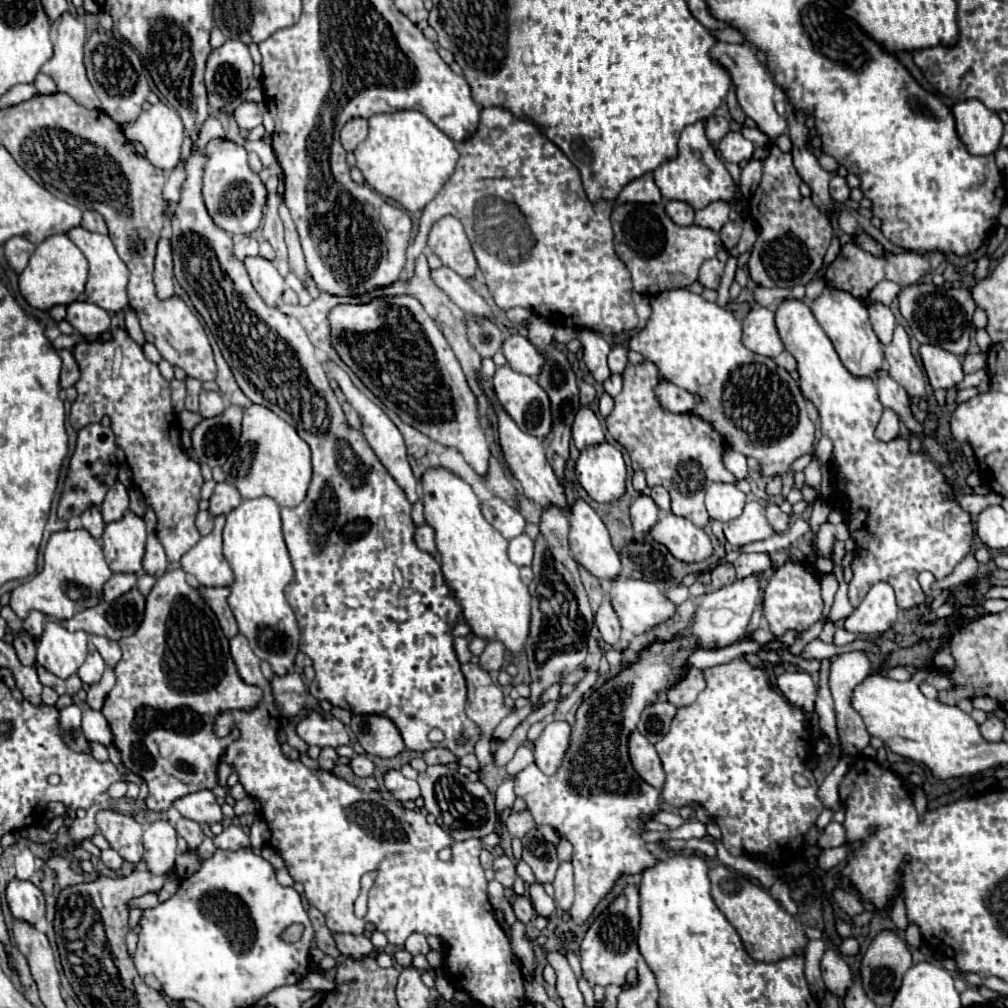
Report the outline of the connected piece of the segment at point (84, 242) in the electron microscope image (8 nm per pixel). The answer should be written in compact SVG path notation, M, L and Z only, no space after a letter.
M77 226L77 228L71 228L67 232L69 240L85 254L87 262L89 262L89 280L87 280L87 288L85 288L85 294L87 298L101 306L103 310L107 312L119 312L123 308L129 306L129 300L127 300L127 282L129 282L129 270L127 266L123 264L123 260L117 256L111 240L105 236L105 234L97 234L97 232L89 232L85 230L83 226Z

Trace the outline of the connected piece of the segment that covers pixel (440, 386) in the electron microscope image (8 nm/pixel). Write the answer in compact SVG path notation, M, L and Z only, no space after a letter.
M397 294L367 304L337 304L329 310L329 326L339 358L389 410L435 442L455 448L479 476L489 472L491 442L485 438L477 398L443 332L417 298Z

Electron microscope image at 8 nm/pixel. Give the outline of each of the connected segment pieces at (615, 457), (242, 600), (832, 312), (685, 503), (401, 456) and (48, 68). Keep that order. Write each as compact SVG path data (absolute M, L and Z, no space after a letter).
M609 442L587 446L575 462L575 476L595 502L613 502L625 492L625 462Z
M269 496L243 500L227 514L223 556L235 574L235 582L229 588L229 606L237 618L239 632L249 640L251 650L271 664L275 674L287 674L295 668L299 628L295 614L285 600L285 586L293 582L295 572L283 540L279 512L277 502Z
M825 288L823 294L811 302L811 310L817 318L817 322L821 324L821 328L825 330L825 334L829 336L829 340L833 342L843 366L857 378L861 376L873 376L877 374L877 370L881 370L881 366L885 364L885 354L881 354L883 346L881 342L877 342L877 336L873 334L869 316L867 316L867 308L861 300L853 298L847 292L835 290L835 288Z
M643 360L633 366L627 364L623 372L623 392L615 398L615 408L605 424L609 434L629 452L633 470L643 470L647 486L663 486L671 494L673 514L691 520L705 528L709 514L705 510L705 492L715 482L735 482L737 478L725 468L723 454L727 448L725 436L697 414L667 412L657 398L657 384L663 380L659 368Z
M327 362L327 366L331 368L331 378L335 378L335 380L339 382L339 388L343 390L343 394L347 396L347 400L351 402L351 406L359 412L359 418L361 418L361 422L363 422L363 434L365 434L365 440L369 442L371 450L375 452L375 456L379 458L379 462L387 468L387 472L395 478L395 482L403 488L407 500L409 500L411 504L415 504L415 502L419 500L419 496L417 496L417 478L413 476L411 466L409 466L409 462L407 462L407 452L405 452L405 444L403 444L401 432L397 430L397 426L387 418L387 414L385 414L377 404L373 404L371 400L367 400L367 396L361 394L361 392L353 386L353 382L349 380L349 376L347 376L337 364Z
M71 12L61 14L61 18L57 18L57 22L51 24L51 42L53 42L53 48L55 48L53 58L43 64L41 72L47 74L49 78L53 78L53 82L57 84L57 92L69 94L77 104L81 104L85 108L99 108L101 102L99 102L91 82L87 80L85 64L83 64L83 48L85 48L85 42L87 42L85 24L77 16L73 16Z

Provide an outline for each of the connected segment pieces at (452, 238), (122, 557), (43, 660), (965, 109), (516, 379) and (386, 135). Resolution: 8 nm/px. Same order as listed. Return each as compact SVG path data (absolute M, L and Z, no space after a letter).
M443 216L437 220L429 232L427 246L433 254L441 258L445 266L449 266L453 272L457 272L463 280L471 280L479 266L477 258L473 254L471 242L461 226L461 222L453 216Z
M125 512L121 520L105 524L101 544L109 568L113 572L141 572L145 538L145 522L133 512Z
M47 622L37 646L37 662L59 678L77 672L87 656L87 634L67 632L57 622Z
M963 100L963 102L957 102L951 108L951 112L955 116L957 134L959 134L961 142L965 142L965 148L971 154L985 156L985 154L993 154L997 150L997 146L1001 142L1001 136L1003 136L1003 122L997 116L997 112L989 110L981 100Z
M507 364L497 368L495 376L493 376L493 390L497 396L497 402L501 404L501 408L515 420L515 424L537 438L545 438L549 434L551 428L551 410L549 410L549 396L545 394L545 390L537 384L535 378L519 374L515 370L511 370Z
M417 110L373 114L369 134L355 150L357 168L379 194L397 200L405 210L417 212L429 204L455 170L459 152L455 142Z

